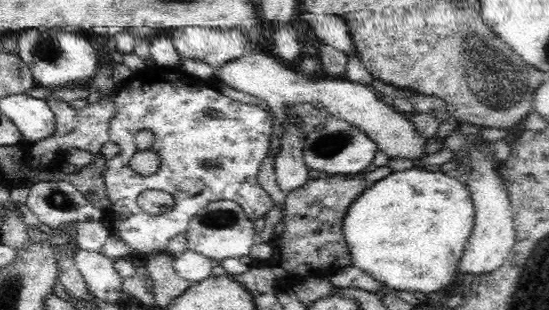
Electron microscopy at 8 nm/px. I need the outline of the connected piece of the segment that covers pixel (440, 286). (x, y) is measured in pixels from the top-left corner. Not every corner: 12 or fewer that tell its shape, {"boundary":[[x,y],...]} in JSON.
{"boundary":[[408,168],[348,207],[351,265],[438,293],[461,279],[466,184]]}

